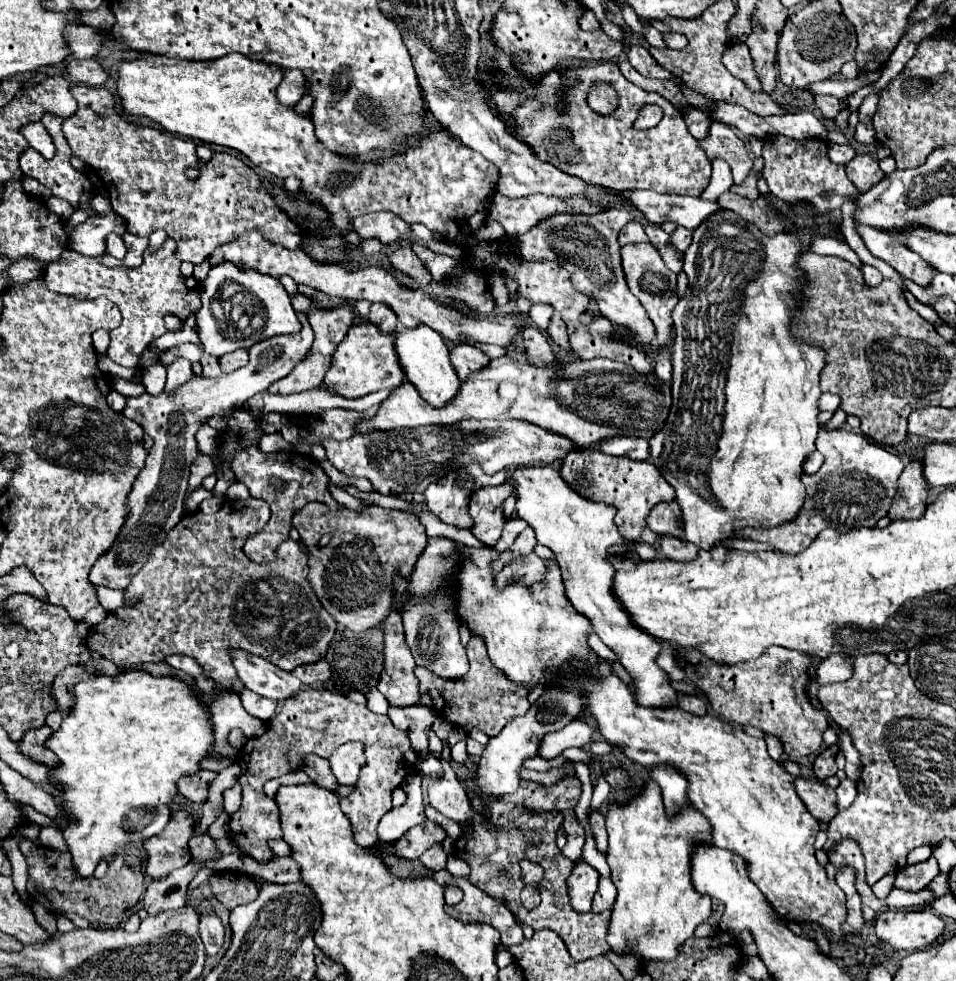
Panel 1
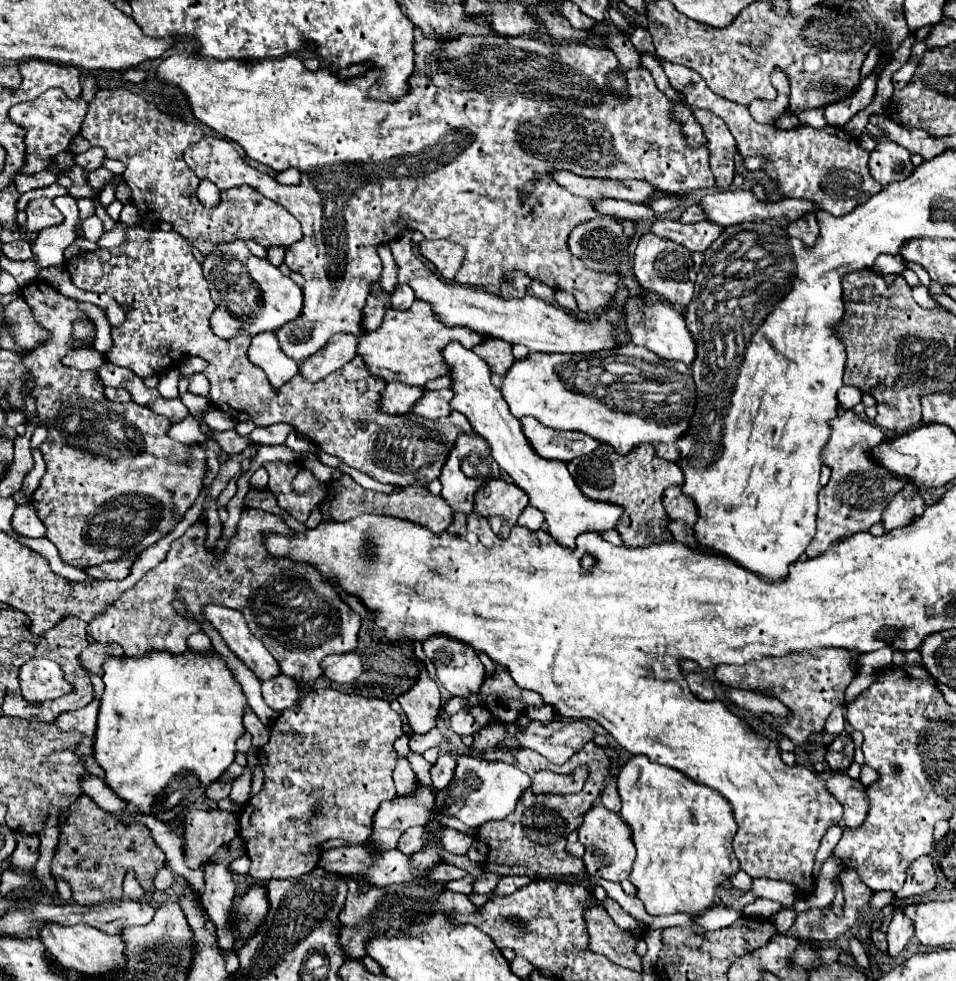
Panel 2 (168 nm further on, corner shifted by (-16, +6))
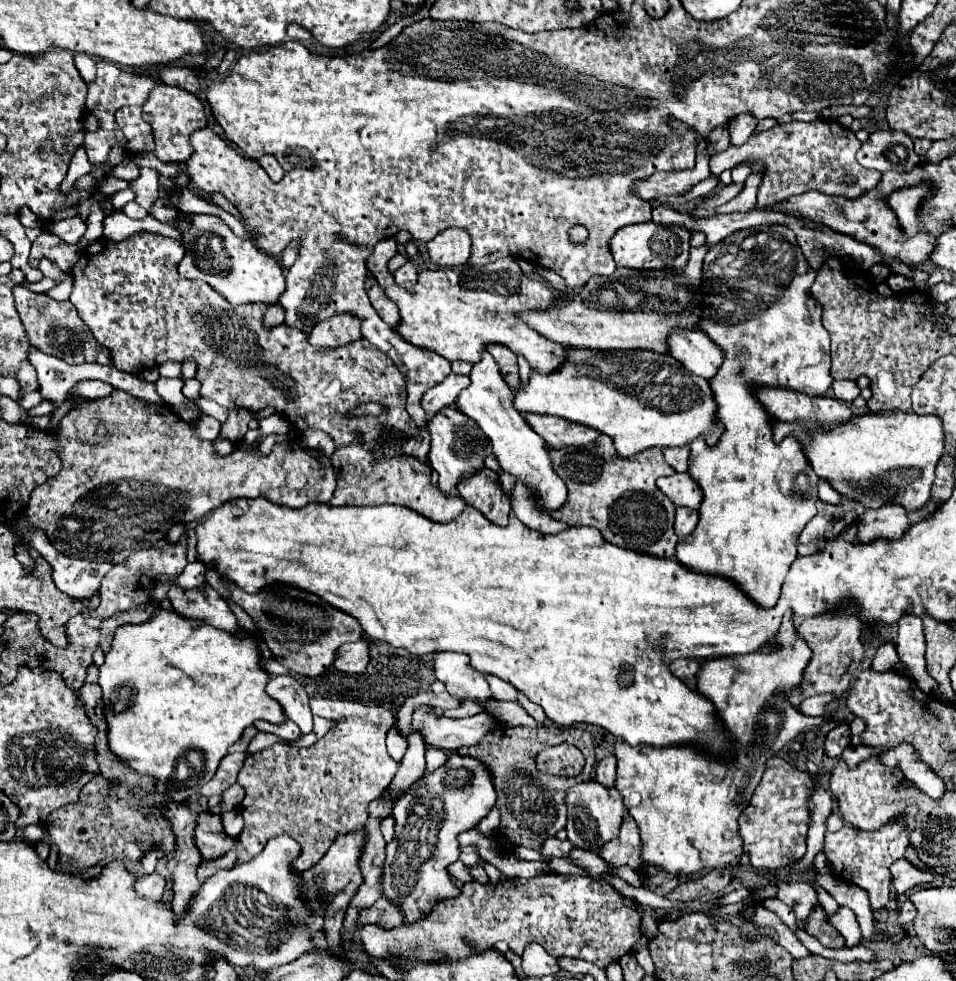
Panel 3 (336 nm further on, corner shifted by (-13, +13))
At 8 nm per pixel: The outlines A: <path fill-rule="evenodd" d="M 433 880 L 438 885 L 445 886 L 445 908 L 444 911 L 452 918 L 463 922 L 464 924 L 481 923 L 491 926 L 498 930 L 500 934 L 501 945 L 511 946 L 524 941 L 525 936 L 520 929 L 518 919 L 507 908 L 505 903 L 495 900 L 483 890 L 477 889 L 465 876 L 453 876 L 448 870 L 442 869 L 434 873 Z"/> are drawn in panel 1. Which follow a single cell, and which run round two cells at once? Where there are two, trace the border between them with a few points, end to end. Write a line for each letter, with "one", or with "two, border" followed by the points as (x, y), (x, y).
A: two, border (445, 887), (450, 884), (456, 885), (463, 894), (461, 899), (454, 905), (445, 905)

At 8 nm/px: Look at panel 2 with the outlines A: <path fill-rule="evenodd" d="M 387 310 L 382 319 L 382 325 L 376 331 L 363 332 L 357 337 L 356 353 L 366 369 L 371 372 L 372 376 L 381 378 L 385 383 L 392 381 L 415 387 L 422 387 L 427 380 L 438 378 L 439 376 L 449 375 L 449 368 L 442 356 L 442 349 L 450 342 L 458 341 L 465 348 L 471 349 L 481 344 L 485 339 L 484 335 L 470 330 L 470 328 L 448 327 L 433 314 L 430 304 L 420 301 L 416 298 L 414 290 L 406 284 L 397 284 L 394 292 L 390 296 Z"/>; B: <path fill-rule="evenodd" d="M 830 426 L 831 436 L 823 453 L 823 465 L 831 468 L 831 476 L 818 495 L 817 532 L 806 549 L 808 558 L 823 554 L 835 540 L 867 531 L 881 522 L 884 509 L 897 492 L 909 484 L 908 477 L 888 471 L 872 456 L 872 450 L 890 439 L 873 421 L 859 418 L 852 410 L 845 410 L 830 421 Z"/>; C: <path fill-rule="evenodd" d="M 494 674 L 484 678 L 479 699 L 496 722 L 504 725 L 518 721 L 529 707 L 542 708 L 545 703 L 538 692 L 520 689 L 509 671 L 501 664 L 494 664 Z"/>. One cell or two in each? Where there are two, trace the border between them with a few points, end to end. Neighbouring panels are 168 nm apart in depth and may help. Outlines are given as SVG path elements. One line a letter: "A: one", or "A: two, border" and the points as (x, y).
A: two, border (417, 299), (406, 309), (402, 310), (388, 306)
B: one
C: one

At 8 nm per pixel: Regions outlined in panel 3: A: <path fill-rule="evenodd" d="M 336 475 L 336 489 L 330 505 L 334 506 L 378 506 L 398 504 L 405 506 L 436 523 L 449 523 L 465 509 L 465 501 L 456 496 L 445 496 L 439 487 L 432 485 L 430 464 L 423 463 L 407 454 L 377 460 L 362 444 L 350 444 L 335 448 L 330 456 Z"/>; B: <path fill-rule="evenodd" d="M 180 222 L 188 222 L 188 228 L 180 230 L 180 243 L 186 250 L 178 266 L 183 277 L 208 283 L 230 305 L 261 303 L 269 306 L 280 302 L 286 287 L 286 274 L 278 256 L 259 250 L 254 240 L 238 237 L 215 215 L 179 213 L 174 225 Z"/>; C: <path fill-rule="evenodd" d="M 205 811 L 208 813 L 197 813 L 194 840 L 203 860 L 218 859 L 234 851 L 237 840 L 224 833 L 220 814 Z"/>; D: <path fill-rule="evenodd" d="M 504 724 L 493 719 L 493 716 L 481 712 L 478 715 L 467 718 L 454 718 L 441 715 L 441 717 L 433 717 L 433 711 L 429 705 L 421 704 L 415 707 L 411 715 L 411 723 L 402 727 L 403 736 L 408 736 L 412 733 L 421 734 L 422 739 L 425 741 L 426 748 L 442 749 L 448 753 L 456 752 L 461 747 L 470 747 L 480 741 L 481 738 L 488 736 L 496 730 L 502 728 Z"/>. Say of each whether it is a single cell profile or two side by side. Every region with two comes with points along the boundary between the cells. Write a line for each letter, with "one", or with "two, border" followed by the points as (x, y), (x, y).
A: one
B: one
C: one
D: one

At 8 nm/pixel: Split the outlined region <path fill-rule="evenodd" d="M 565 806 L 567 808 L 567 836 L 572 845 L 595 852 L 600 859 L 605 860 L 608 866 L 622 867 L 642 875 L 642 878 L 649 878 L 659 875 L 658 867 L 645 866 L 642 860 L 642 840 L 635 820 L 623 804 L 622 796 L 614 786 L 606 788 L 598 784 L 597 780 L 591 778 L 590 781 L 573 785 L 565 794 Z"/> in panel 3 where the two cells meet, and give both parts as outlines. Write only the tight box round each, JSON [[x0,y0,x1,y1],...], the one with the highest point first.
[[565,778,627,854],[598,812,659,878]]

